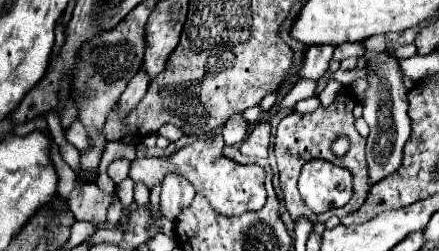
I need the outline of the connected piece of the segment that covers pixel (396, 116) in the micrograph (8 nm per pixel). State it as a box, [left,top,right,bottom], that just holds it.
[364,35,410,185]

